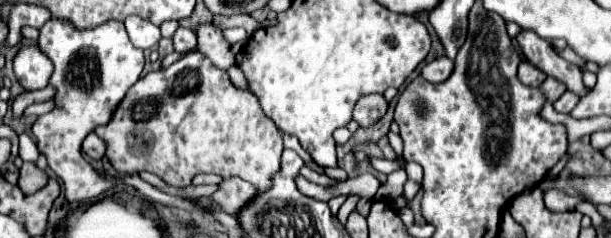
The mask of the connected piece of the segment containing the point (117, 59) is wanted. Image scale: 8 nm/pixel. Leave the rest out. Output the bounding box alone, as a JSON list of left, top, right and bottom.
[31,19,189,211]

